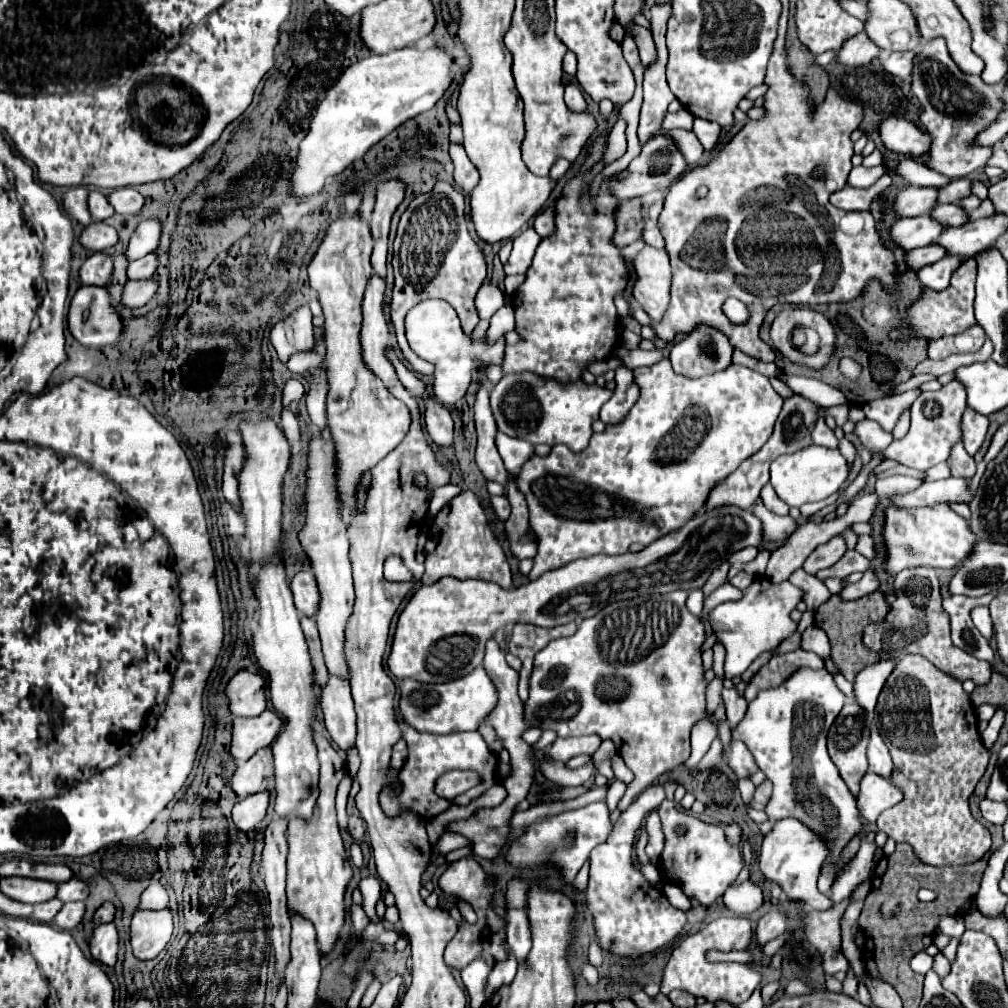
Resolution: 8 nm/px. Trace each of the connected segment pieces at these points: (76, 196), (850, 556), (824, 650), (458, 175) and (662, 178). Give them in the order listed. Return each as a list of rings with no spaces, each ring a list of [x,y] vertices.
[[[75,187],[75,189],[67,191],[65,197],[63,197],[65,211],[71,217],[75,217],[81,225],[89,225],[93,221],[91,213],[89,213],[89,207],[87,207],[87,195],[89,195],[87,187]]]
[[[849,547],[847,553],[835,565],[831,565],[827,569],[821,569],[817,573],[817,577],[819,579],[825,579],[825,577],[847,577],[847,575],[851,575],[855,571],[867,571],[869,565],[871,565],[871,561],[867,557],[863,557],[853,547]]]
[[[811,625],[803,631],[803,641],[801,641],[801,647],[807,649],[807,651],[813,651],[817,653],[819,657],[823,659],[829,659],[831,657],[831,645],[829,645],[829,639],[825,635],[825,631],[817,625]]]
[[[451,143],[451,161],[455,165],[455,173],[453,173],[453,179],[457,183],[457,187],[463,191],[463,193],[471,193],[477,183],[479,183],[479,175],[477,175],[477,169],[475,165],[469,161],[469,157],[465,155],[465,149],[461,145],[455,145]]]
[[[657,135],[647,145],[643,145],[639,157],[631,161],[623,183],[613,191],[613,195],[617,195],[617,199],[633,199],[633,197],[643,197],[645,193],[651,193],[655,189],[669,189],[685,171],[687,171],[687,161],[683,153],[677,149],[675,141],[669,135]]]

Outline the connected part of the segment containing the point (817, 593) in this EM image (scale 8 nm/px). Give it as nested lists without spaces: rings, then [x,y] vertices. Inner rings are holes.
[[[797,569],[797,571],[789,577],[789,581],[805,591],[805,599],[803,599],[803,601],[807,603],[807,609],[809,609],[809,611],[815,611],[815,609],[817,609],[821,603],[825,603],[825,601],[829,599],[829,595],[831,595],[829,589],[827,589],[815,575],[805,573],[803,569]]]

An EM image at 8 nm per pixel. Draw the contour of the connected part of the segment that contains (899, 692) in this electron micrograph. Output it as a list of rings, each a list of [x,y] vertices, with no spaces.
[[[903,655],[875,711],[887,711],[881,715],[879,733],[895,763],[893,785],[905,795],[899,805],[879,815],[877,827],[897,843],[909,843],[927,865],[957,867],[981,859],[991,849],[991,837],[985,837],[987,829],[971,815],[969,797],[987,769],[989,751],[981,743],[977,715],[963,683],[937,671],[921,655]]]

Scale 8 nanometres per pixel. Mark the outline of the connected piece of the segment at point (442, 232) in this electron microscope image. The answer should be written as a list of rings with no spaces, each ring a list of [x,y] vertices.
[[[437,183],[435,189],[437,195],[445,195],[457,211],[449,211],[453,207],[445,207],[439,199],[433,199],[435,203],[429,203],[427,207],[421,207],[417,211],[417,227],[413,229],[413,241],[395,241],[393,243],[393,267],[395,267],[395,289],[393,289],[393,301],[391,301],[391,323],[397,333],[397,343],[405,355],[405,359],[411,363],[411,369],[423,375],[433,375],[433,363],[423,361],[417,357],[405,335],[405,317],[411,307],[425,299],[443,299],[451,303],[451,307],[457,311],[457,317],[461,321],[463,333],[471,335],[475,325],[479,323],[477,309],[475,309],[475,293],[479,291],[487,271],[485,271],[485,259],[481,249],[475,241],[471,241],[471,235],[465,225],[463,209],[465,209],[465,197],[447,183]]]

